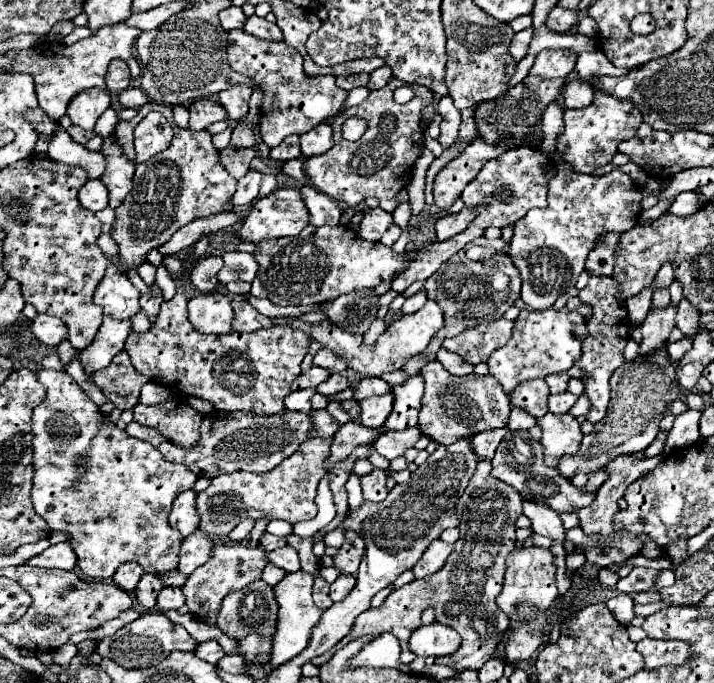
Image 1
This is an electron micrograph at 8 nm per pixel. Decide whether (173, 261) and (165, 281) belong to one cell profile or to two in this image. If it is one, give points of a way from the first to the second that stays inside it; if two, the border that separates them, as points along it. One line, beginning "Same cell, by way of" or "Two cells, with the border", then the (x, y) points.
Two cells, with the border (163, 263), (164, 266), (166, 266), (166, 270), (168, 270), (168, 272), (170, 272), (170, 274), (174, 278), (176, 278)

